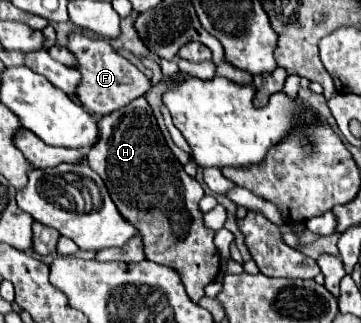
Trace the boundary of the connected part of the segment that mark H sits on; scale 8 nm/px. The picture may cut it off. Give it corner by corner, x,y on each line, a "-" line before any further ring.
129,103
123,109
117,109
111,115
101,117
99,137
101,137
99,143
93,147
93,151
87,153
87,165
101,175
113,203
119,207
119,213
125,219
131,219
135,227
139,227
139,235
143,237
145,243
145,257
149,261
179,271
189,297
193,301
199,301
205,295
203,287
215,281
219,273
219,259
221,259
217,257
217,247
213,243
215,233
205,227
203,211
199,209
199,201
205,195
203,187
197,183
197,179
185,173
183,165
175,159
175,155
167,147
149,103

